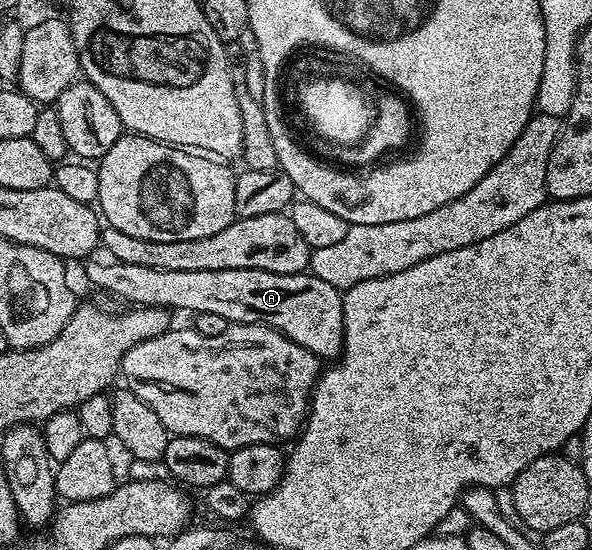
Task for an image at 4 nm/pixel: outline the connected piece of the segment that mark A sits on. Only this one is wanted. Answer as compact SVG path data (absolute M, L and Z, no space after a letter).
M90 256L84 259L85 278L93 286L114 294L137 308L156 306L170 311L189 310L190 315L212 312L223 316L231 324L259 324L278 330L295 340L319 360L340 359L345 349L345 321L343 320L342 291L327 280L319 280L312 272L279 275L277 272L255 268L234 268L222 271L161 271L159 268L140 267Z

